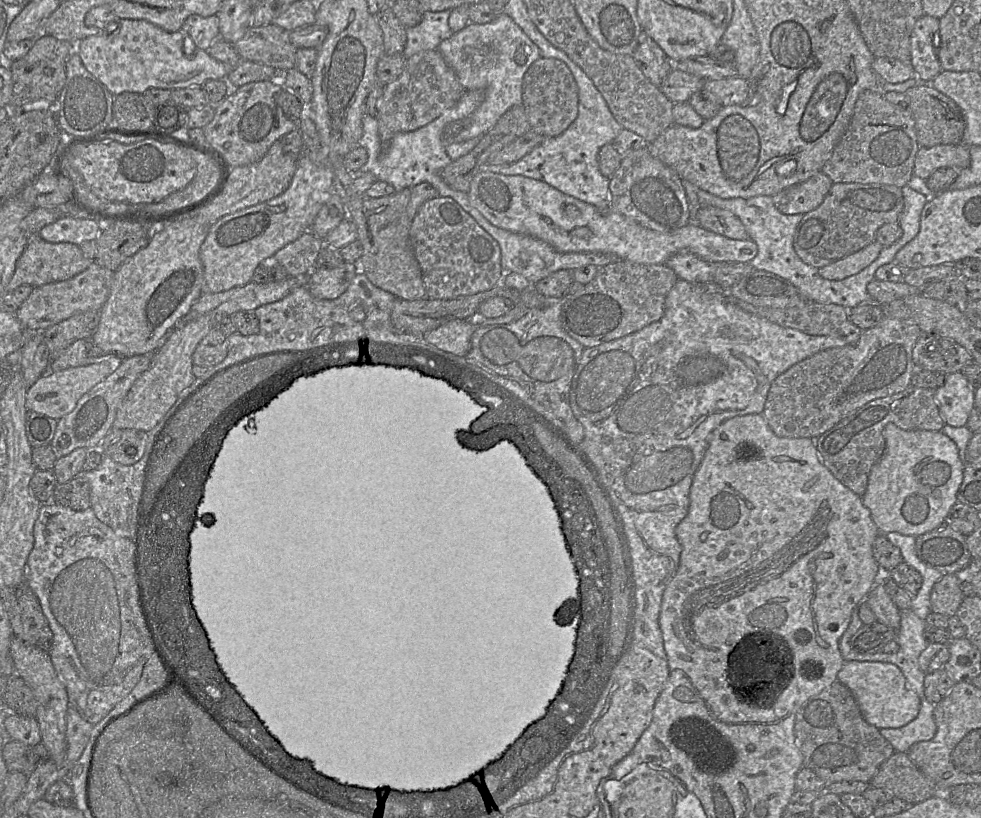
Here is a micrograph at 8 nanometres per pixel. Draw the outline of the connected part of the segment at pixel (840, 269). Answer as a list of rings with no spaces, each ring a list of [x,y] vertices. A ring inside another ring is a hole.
[[[874,241],[865,248],[818,269],[819,275],[827,280],[843,280],[869,266],[879,256],[883,246]]]

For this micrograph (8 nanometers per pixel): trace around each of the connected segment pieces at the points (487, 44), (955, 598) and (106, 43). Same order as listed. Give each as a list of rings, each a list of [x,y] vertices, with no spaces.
[[[499,13],[488,23],[469,23],[461,31],[440,42],[437,50],[454,70],[466,91],[481,89],[485,94],[481,104],[452,142],[480,138],[497,123],[503,112],[521,105],[523,77],[531,64],[542,58],[538,46],[504,13]]]
[[[945,574],[935,583],[930,594],[931,611],[947,618],[956,616],[964,595],[961,590],[962,574]]]
[[[120,20],[106,26],[106,34],[87,37],[74,44],[76,52],[85,66],[100,83],[115,97],[125,92],[143,94],[150,88],[181,89],[201,87],[208,80],[227,78],[231,66],[211,57],[206,50],[198,48],[191,37],[182,29],[167,32],[146,20]]]

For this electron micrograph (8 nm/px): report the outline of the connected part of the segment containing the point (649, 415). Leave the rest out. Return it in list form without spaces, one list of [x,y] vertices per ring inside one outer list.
[[[678,279],[666,297],[664,315],[660,320],[630,335],[602,343],[599,346],[584,348],[572,379],[570,406],[585,432],[583,441],[578,445],[595,465],[601,485],[613,500],[620,514],[629,543],[634,581],[633,648],[647,649],[660,658],[666,659],[659,617],[664,590],[677,570],[681,554],[681,545],[676,537],[676,527],[688,512],[693,476],[705,455],[712,432],[727,419],[749,414],[762,414],[771,384],[780,374],[820,351],[845,345],[847,345],[846,342],[839,338],[813,336],[792,328],[782,327],[744,311],[727,301],[720,293],[711,293],[699,284]]]

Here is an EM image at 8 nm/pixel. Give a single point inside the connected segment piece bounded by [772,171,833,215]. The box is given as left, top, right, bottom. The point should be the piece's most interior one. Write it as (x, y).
(804, 197)

